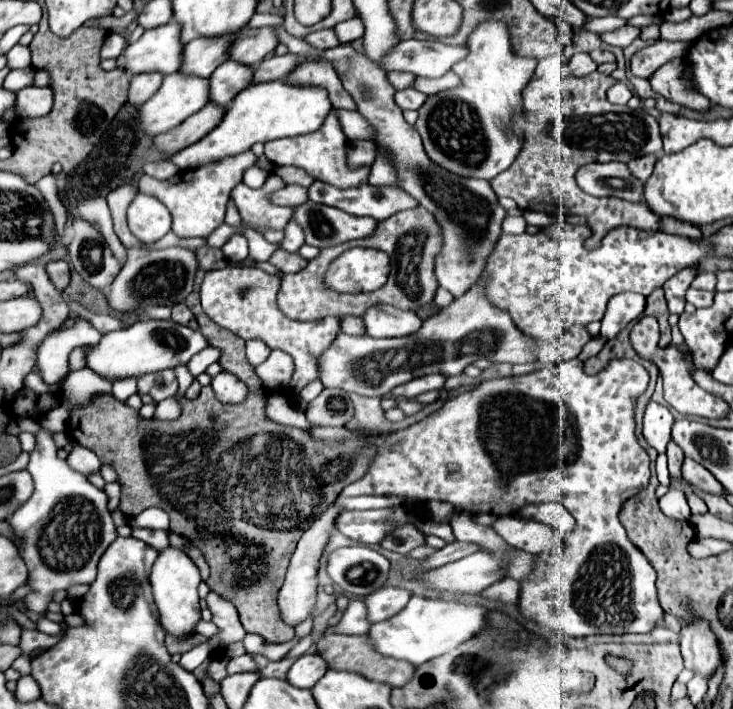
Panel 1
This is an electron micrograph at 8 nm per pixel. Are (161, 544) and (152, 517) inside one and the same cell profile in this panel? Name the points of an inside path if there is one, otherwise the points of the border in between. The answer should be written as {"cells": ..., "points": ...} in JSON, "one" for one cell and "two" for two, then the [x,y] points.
{"cells":"two","points":[[132,528],[153,529],[153,531],[168,531]]}

